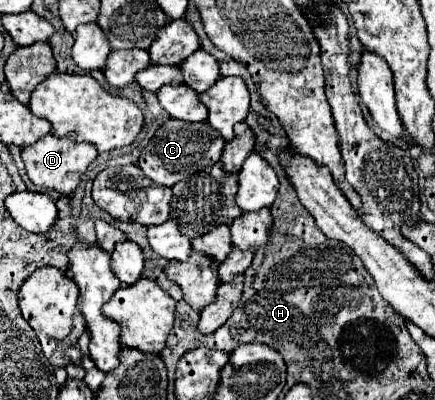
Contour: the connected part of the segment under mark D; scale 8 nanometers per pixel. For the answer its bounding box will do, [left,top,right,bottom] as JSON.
[21,135,99,195]

